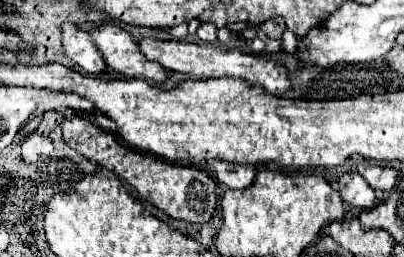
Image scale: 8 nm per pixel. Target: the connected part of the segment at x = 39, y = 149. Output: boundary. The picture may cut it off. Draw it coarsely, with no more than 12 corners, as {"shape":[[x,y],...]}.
{"shape":[[31,133],[21,145],[26,163],[50,157],[53,143]]}

